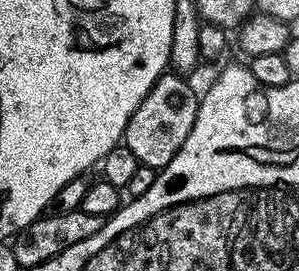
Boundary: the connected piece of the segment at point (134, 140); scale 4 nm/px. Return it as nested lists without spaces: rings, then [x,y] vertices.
[[[177,73],[160,75],[155,85],[143,97],[139,109],[131,113],[131,121],[127,121],[127,129],[123,136],[123,145],[136,151],[174,151],[180,149],[179,141],[187,137],[187,129],[192,129],[191,121],[197,116],[199,96],[191,93],[188,78]]]

